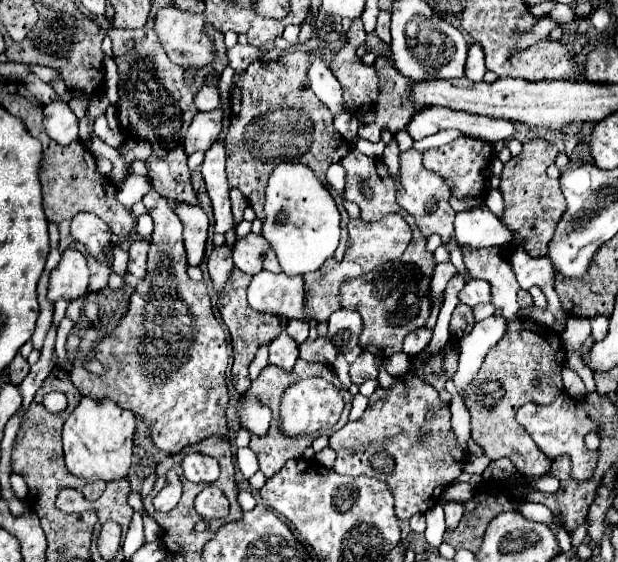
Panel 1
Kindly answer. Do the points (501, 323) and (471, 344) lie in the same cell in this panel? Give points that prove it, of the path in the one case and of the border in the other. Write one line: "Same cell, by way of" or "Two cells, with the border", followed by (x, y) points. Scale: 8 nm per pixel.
Same cell, by way of (486, 338)

